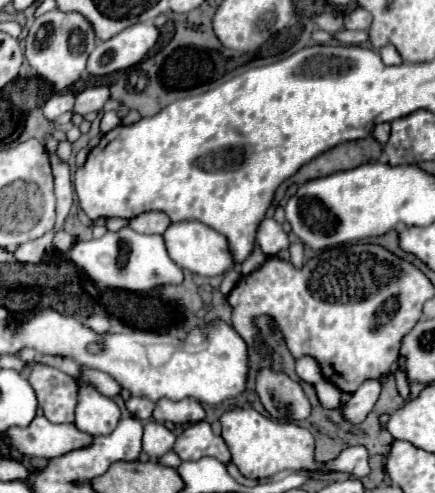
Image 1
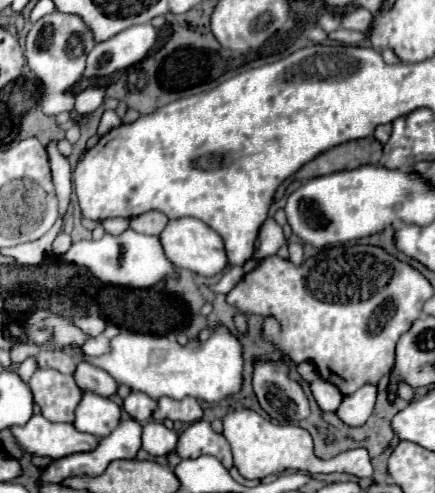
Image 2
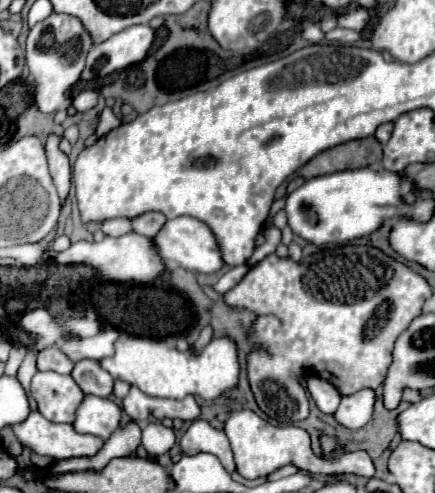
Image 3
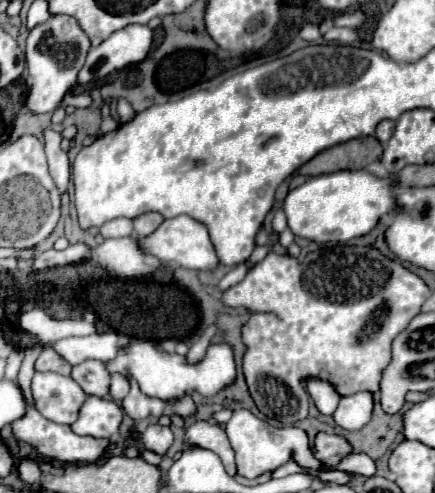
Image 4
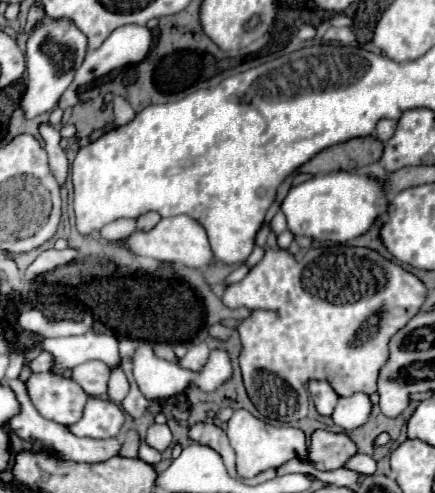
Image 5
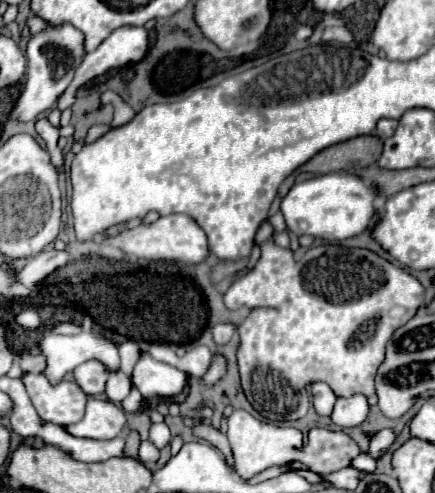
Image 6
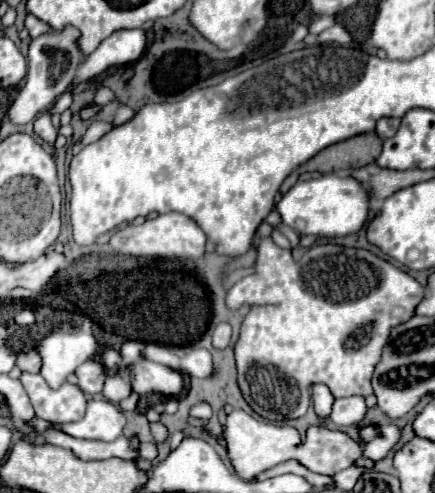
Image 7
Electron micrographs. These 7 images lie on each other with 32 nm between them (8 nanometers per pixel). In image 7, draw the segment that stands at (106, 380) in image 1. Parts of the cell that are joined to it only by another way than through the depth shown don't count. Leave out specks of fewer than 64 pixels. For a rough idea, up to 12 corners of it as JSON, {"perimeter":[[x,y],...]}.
{"perimeter":[[100,362],[76,368],[78,386],[86,394],[102,392],[108,374]]}

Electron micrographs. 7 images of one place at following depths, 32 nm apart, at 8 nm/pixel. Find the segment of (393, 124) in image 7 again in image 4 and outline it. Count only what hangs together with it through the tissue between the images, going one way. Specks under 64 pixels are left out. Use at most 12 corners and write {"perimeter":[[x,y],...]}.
{"perimeter":[[392,120],[380,122],[376,138],[382,144],[390,140],[394,132]]}

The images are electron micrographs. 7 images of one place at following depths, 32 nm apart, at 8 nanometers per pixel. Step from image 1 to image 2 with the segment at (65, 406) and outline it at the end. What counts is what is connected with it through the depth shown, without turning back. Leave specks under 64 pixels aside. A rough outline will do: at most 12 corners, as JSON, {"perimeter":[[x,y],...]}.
{"perimeter":[[36,368],[28,384],[44,418],[74,422],[74,376]]}

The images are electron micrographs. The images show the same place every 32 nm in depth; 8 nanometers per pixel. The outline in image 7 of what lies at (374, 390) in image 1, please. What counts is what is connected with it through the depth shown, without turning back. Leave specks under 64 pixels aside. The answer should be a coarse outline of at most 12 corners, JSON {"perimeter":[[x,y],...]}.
{"perimeter":[[364,396],[336,398],[330,420],[358,426],[368,406]]}

